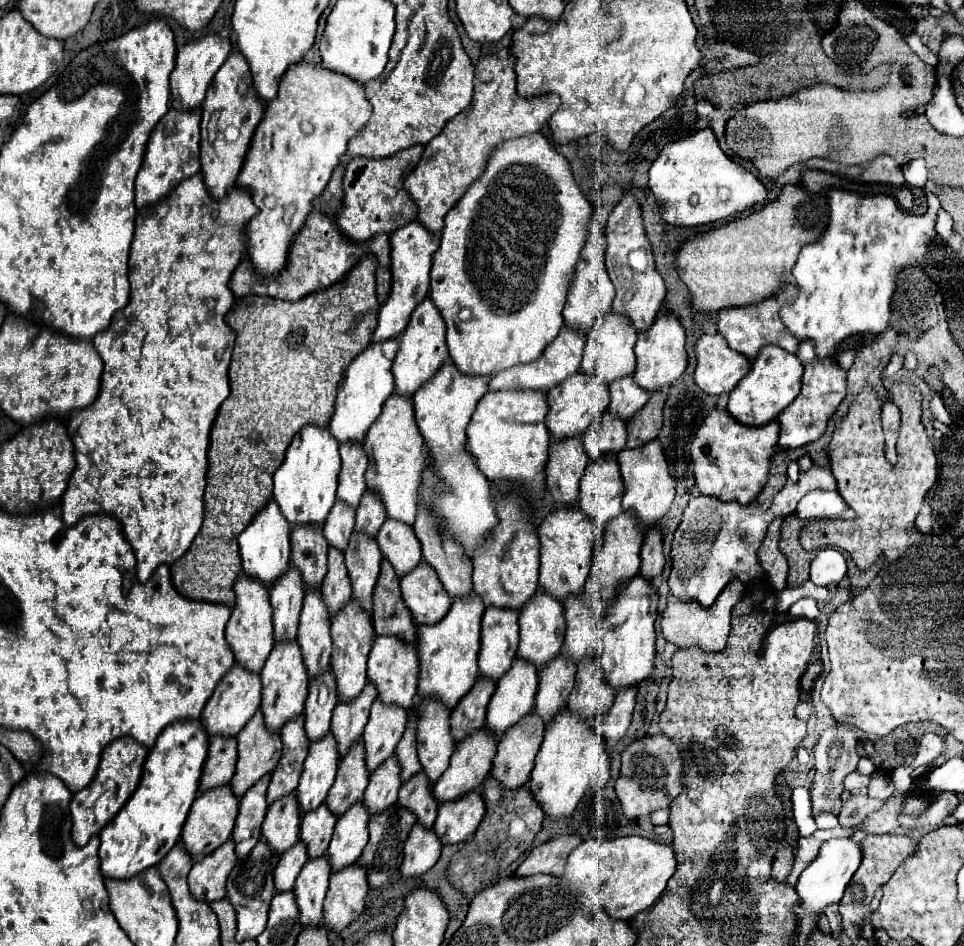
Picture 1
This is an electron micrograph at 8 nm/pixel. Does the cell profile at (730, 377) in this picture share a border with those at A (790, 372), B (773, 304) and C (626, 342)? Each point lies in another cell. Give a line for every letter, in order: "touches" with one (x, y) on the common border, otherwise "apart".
A: touches (742, 378)
B: touches (732, 349)
C: apart

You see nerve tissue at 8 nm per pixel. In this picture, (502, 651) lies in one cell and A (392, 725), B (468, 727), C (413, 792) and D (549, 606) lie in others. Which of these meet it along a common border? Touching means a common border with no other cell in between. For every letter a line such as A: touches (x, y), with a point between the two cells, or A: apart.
A: apart
B: touches (487, 679)
C: apart
D: touches (519, 633)

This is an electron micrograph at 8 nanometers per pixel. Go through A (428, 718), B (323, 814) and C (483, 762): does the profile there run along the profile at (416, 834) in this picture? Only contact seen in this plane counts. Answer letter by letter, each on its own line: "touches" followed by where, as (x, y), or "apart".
A: apart
B: apart
C: apart

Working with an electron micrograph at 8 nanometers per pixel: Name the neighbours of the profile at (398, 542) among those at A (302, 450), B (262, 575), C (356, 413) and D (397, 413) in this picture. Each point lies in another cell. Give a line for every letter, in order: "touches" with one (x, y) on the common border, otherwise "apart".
A: apart
B: apart
C: apart
D: touches (400, 521)

